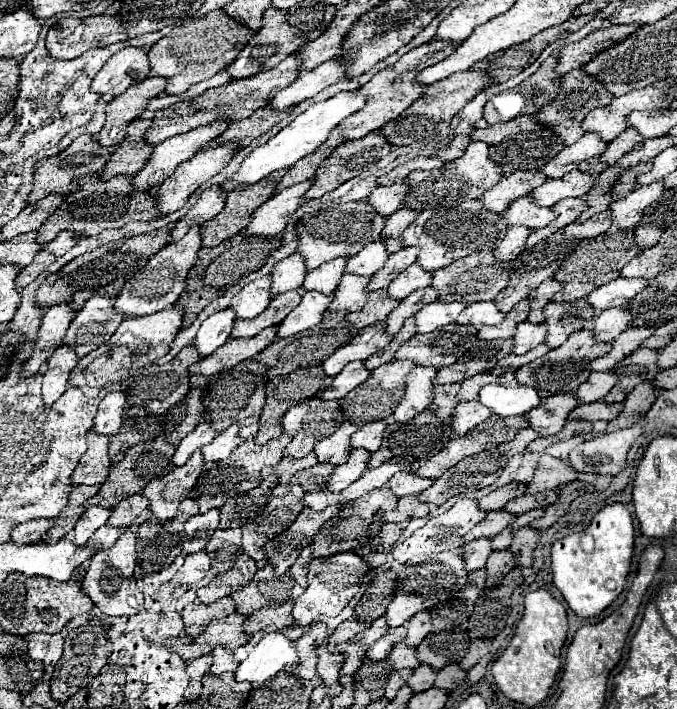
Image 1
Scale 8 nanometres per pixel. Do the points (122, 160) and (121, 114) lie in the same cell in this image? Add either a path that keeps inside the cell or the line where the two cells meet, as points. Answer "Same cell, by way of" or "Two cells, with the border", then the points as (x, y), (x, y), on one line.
Two cells, with the border (114, 148), (117, 148), (125, 140), (128, 126), (133, 121), (135, 121), (135, 119), (140, 119), (142, 116), (145, 116)

